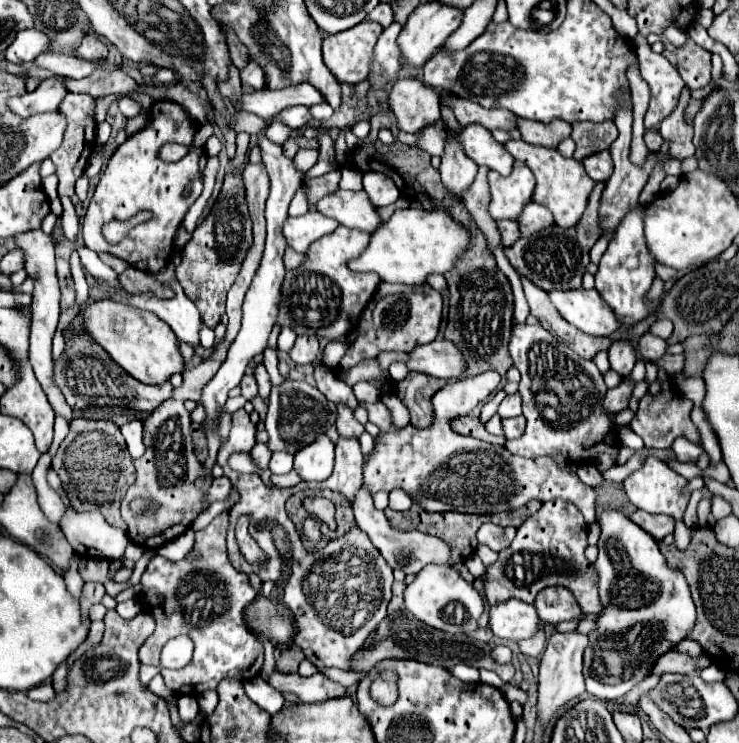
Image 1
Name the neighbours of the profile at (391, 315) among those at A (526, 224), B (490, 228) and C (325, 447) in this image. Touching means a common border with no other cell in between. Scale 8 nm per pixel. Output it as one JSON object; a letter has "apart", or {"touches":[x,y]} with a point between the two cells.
{"A":"apart","B":"apart","C":"apart"}

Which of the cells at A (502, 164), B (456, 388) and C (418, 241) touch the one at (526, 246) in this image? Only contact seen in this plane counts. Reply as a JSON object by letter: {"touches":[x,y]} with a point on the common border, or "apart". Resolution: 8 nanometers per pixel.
{"A":"apart","B":"apart","C":"apart"}

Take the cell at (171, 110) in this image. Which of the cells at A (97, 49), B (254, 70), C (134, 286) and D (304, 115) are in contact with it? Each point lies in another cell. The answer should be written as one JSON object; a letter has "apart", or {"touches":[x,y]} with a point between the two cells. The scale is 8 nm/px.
{"A":"apart","B":"apart","C":{"touches":[141,270]},"D":"apart"}

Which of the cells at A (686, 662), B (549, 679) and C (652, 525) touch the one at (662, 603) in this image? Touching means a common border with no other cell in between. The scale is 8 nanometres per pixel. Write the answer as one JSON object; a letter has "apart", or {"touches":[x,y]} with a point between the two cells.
{"A":{"touches":[657,659]},"B":{"touches":[582,665]},"C":{"touches":[643,529]}}

